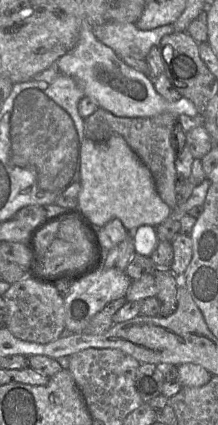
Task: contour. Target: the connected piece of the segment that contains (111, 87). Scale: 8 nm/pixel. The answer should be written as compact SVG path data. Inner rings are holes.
M83 20L75 47L55 62L60 72L72 77L82 88L86 97L96 102L99 108L109 111L117 117L146 118L162 113L174 116L187 115L198 117L194 104L181 98L171 102L160 96L153 85L153 80L126 65L109 47L103 45L93 34L93 26Z

